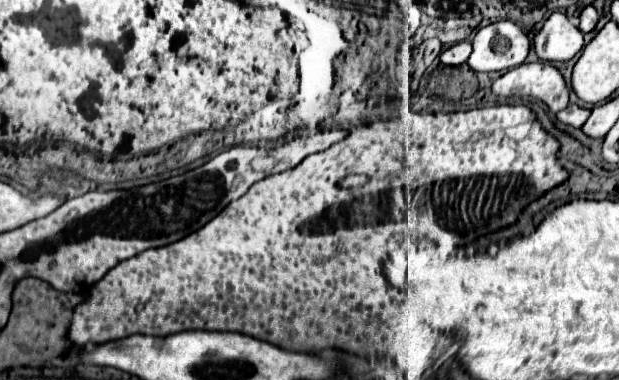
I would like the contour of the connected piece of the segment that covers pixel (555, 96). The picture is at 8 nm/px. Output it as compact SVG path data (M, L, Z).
M550 62L520 64L494 80L496 96L534 96L548 104L552 112L560 112L570 102L570 86L556 66Z

